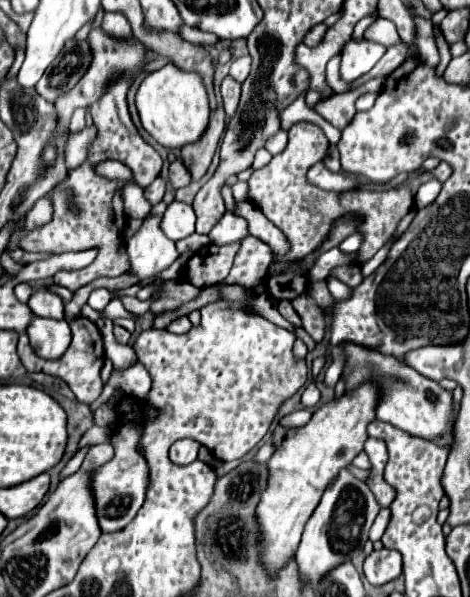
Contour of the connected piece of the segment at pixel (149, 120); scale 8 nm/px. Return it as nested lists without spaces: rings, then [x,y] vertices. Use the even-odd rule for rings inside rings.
[[[166,64],[142,80],[136,92],[136,108],[144,130],[166,148],[182,148],[198,142],[210,122],[208,96],[202,78],[194,72],[184,72],[174,64]]]

